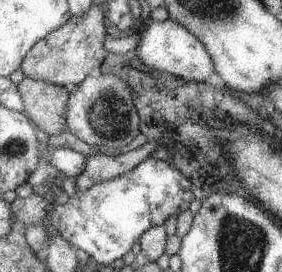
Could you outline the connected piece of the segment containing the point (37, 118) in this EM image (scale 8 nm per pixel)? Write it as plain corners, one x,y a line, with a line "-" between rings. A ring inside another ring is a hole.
25,77
18,85
30,120
49,136
67,130
70,94
65,87

